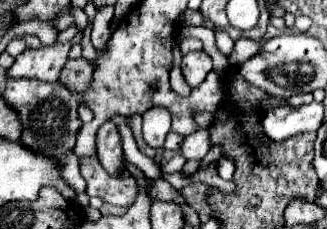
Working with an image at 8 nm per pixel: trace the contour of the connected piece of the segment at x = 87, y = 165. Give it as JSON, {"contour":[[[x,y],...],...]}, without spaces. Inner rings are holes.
{"contour":[[[87,158],[81,162],[81,174],[87,180],[87,194],[101,196],[105,202],[117,206],[131,206],[137,194],[137,184],[131,174],[123,178],[113,178],[105,172],[97,158]]]}

